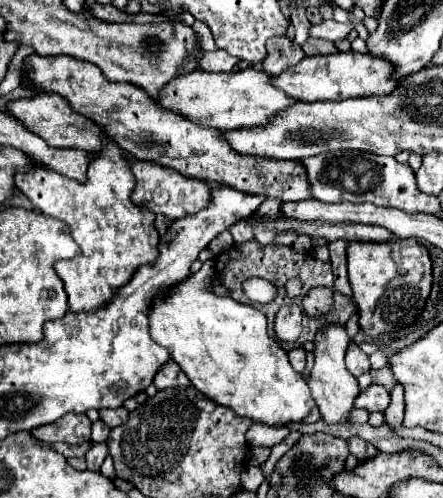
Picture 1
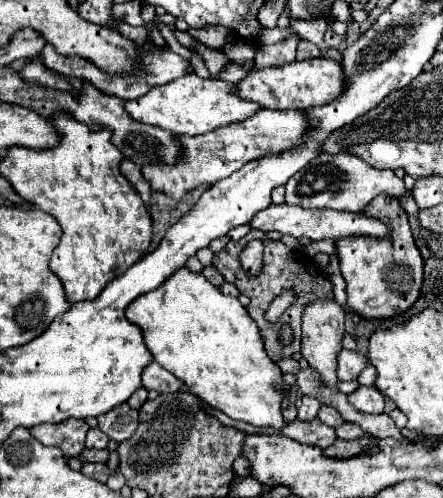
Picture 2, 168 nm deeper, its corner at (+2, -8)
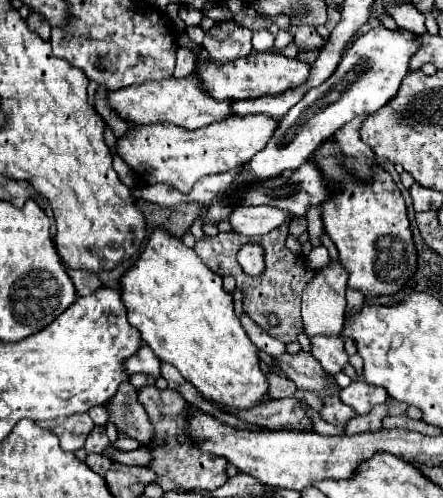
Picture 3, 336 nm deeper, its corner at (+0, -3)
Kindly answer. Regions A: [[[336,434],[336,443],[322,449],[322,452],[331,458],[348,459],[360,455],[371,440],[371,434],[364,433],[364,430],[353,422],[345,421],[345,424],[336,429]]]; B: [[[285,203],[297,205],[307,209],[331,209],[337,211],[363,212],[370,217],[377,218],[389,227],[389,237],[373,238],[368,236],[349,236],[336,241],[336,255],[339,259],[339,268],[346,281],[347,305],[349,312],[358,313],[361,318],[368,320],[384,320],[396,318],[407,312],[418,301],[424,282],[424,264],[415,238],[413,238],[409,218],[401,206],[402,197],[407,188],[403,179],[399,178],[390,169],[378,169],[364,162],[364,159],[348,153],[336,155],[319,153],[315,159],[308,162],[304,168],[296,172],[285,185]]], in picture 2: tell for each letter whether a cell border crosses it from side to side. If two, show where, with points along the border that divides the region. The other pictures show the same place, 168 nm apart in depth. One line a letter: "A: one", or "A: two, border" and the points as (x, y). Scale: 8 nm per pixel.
A: two, border (365, 433), (359, 440), (338, 439)
B: two, border (399, 201), (395, 197), (378, 194), (363, 211)

